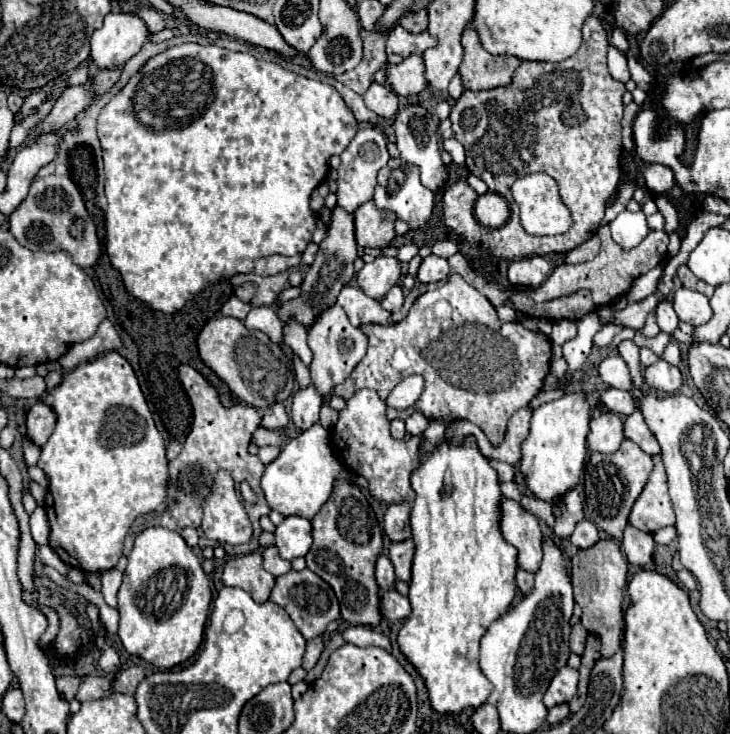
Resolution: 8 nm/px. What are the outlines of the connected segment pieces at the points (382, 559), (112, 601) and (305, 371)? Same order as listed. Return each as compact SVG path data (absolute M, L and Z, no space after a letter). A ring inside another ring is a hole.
M381 554L379 558L377 558L377 570L375 570L375 578L377 578L377 584L379 584L379 588L385 592L385 590L389 590L395 582L397 582L397 578L395 578L395 568L393 568L393 562L391 562L391 558L387 556L387 554Z
M117 568L107 570L107 572L101 574L101 582L103 582L101 594L103 594L105 602L107 602L109 606L113 606L113 608L117 608L117 590L119 590L121 578L123 578L123 572L119 572Z
M293 354L293 368L295 368L295 374L297 374L297 382L299 386L307 386L311 376L309 376L309 368L301 362L301 358L297 354Z

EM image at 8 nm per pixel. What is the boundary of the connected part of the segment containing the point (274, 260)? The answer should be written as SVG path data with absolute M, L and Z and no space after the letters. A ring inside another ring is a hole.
M273 254L273 256L265 256L265 258L257 258L255 260L255 274L261 274L261 276L279 274L289 268L295 268L299 262L301 262L301 254L295 254L295 256Z

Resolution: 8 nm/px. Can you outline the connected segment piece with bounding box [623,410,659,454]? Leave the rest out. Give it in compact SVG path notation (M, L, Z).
M635 410L631 416L625 418L623 432L625 432L625 438L633 440L643 452L647 452L647 454L659 454L657 440L653 438L653 434L647 428L647 424L645 424L645 420L643 420L643 416L641 416L639 410Z

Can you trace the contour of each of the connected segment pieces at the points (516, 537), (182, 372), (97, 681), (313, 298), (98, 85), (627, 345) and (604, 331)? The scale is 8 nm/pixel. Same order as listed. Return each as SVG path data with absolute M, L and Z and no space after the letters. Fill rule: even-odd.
M507 498L501 502L501 512L501 532L519 550L519 566L535 574L543 560L543 530L539 520Z
M183 364L179 366L179 378L183 382L183 388L189 396L189 402L193 406L193 426L191 432L183 444L181 454L169 462L169 486L167 486L167 500L169 500L169 508L167 510L159 510L159 512L149 512L143 516L137 516L137 520L133 522L133 526L129 528L127 536L125 536L125 546L123 546L123 556L131 554L133 548L133 540L135 534L139 534L143 528L147 526L165 526L169 530L181 532L183 528L191 526L191 528L199 528L201 526L201 504L205 502L205 498L209 496L211 484L215 480L217 470L229 470L235 482L237 494L240 496L239 485L243 480L247 480L251 484L251 488L257 492L259 496L259 504L248 504L242 499L249 520L253 524L253 538L247 544L237 544L237 546L223 546L225 552L229 556L239 556L239 554L249 554L255 552L259 548L259 534L261 534L261 526L259 526L259 518L263 514L269 514L271 508L265 500L265 494L261 490L261 476L265 472L265 464L259 460L259 456L249 454L249 444L251 438L255 434L257 428L261 428L261 414L255 406L249 404L235 404L231 408L225 408L219 400L219 394L213 386L207 384L207 380L193 370L191 366Z
M87 678L81 690L77 692L77 700L87 702L87 700L97 700L103 698L105 694L111 694L109 678Z
M339 204L331 210L331 220L327 226L327 236L323 238L323 242L319 244L319 252L315 256L315 262L311 264L303 284L301 284L301 296L289 302L279 304L279 318L285 322L289 316L297 318L297 322L301 322L305 328L309 328L313 324L313 318L317 318L317 314L321 314L321 310L325 310L325 306L331 306L337 298L337 294L341 292L341 288L355 276L353 272L353 262L357 260L357 240L355 240L355 218L353 212L347 212L345 208L341 208Z
M115 68L115 70L101 70L97 76L95 76L95 90L97 90L97 94L101 96L101 94L105 94L107 90L111 90L113 86L115 86L115 82L119 80L119 76L121 76L121 70L119 68Z
M631 340L619 342L619 354L627 362L627 366L631 368L633 384L645 384L643 376L641 376L641 364L639 364L639 348L637 348L637 344L631 342Z
M607 324L607 326L603 326L603 328L595 334L593 344L597 344L597 346L609 346L611 340L613 340L621 330L623 330L623 326L619 326L619 324Z

